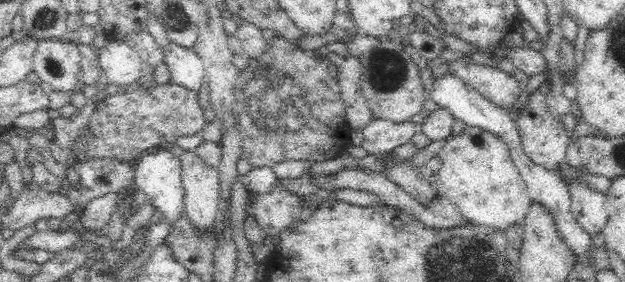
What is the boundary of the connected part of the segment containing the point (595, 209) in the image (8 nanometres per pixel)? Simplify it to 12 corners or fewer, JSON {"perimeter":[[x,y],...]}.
{"perimeter":[[567,180],[571,212],[591,237],[607,222],[604,194]]}

